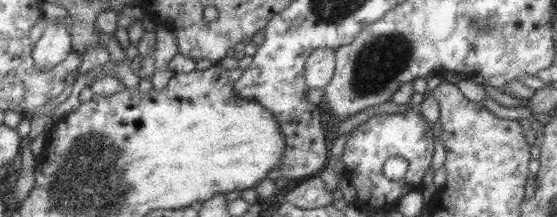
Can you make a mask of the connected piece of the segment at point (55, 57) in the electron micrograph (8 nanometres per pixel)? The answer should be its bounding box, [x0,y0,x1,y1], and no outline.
[33,18,73,71]

